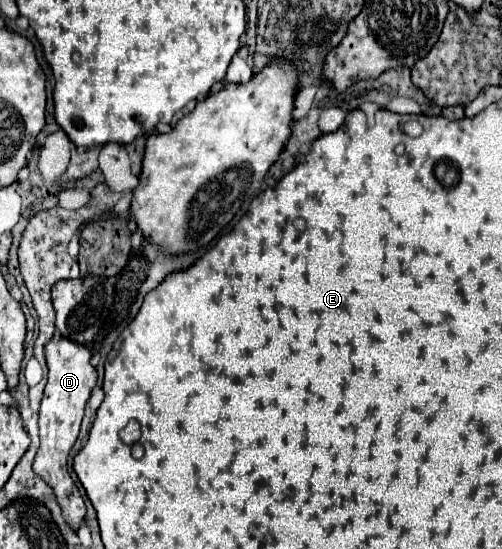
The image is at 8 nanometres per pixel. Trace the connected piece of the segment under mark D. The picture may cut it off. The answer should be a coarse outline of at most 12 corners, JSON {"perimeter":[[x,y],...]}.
{"perimeter":[[45,344],[41,448],[33,470],[55,490],[71,528],[85,502],[67,458],[97,384],[91,350]]}

